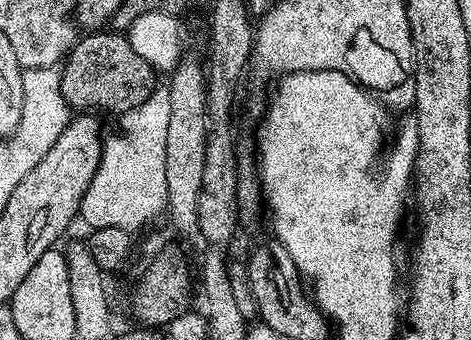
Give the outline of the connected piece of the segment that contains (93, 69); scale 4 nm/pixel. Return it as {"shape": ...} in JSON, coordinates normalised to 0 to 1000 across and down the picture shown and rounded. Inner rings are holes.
{"shape":[[[212,85],[178,106],[178,115],[176,106],[161,112],[125,209],[130,274],[142,312],[168,332],[263,332],[291,321],[333,259],[329,200],[274,132],[268,100]]]}

